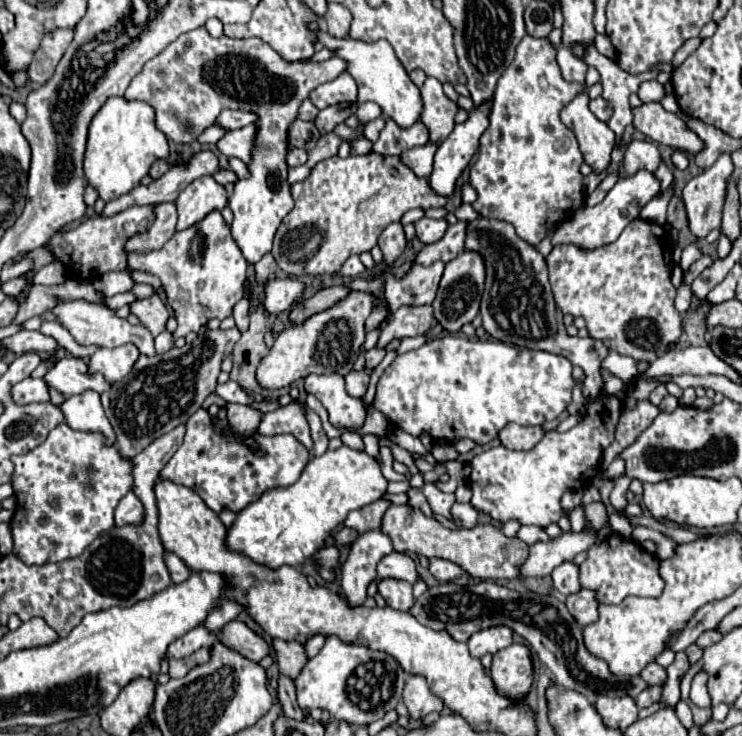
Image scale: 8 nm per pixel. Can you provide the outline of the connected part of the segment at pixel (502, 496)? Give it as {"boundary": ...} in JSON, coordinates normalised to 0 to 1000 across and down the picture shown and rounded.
{"boundary":[[[811,534],[790,550],[790,561],[779,577],[763,588],[739,586],[714,613],[687,613],[679,605],[650,613],[636,624],[631,659],[636,664],[636,686],[658,697],[668,708],[695,705],[704,713],[736,716],[757,702],[755,678],[765,664],[787,667],[798,659],[814,610],[827,599],[833,564],[841,558],[836,537]]]}

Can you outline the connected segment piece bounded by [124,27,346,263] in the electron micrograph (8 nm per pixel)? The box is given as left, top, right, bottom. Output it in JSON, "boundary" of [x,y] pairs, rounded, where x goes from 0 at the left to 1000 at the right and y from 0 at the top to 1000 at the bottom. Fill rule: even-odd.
{"boundary":[[[275,37],[253,42],[243,48],[237,56],[232,56],[216,75],[202,80],[194,94],[178,107],[175,118],[170,121],[170,135],[186,135],[197,137],[210,148],[210,170],[213,175],[237,194],[259,194],[264,186],[283,173],[294,154],[299,148],[323,148],[323,151],[342,151],[345,162],[345,183],[342,183],[342,205],[337,211],[334,221],[334,240],[321,243],[315,249],[315,265],[307,273],[307,281],[315,289],[313,303],[313,322],[321,330],[326,346],[334,357],[348,357],[356,344],[367,338],[367,325],[380,303],[380,298],[394,287],[396,270],[391,265],[391,249],[388,249],[388,221],[385,211],[391,205],[388,194],[388,175],[396,162],[402,162],[402,151],[407,137],[418,132],[418,124],[423,124],[429,115],[442,113],[453,107],[466,94],[466,83],[458,77],[445,77],[434,86],[418,86],[412,83],[385,83],[375,69],[369,69],[361,58],[353,58],[348,50],[337,53],[313,53],[299,48],[296,53],[286,53]]]}

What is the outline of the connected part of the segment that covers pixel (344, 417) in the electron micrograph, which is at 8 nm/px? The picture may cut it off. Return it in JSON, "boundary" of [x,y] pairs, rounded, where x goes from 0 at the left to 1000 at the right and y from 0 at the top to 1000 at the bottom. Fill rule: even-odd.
{"boundary":[[[415,510],[410,529],[420,529],[423,539],[439,553],[443,572],[461,583],[485,583],[493,572],[493,550],[488,542],[466,534],[461,510]]]}

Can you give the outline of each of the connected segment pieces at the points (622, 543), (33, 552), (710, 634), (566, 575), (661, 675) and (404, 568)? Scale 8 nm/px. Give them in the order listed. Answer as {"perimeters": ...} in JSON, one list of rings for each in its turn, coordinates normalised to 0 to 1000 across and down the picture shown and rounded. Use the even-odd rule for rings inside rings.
{"perimeters":[[[[830,724],[817,730],[809,740],[795,743],[792,760],[782,768],[782,792],[790,800],[801,800],[806,817],[819,822],[833,822],[846,808],[887,811],[895,800],[895,789],[887,781],[887,760],[868,749],[857,735],[838,732]]],[[[89,575],[67,586],[62,599],[49,610],[32,618],[22,618],[16,629],[16,662],[22,673],[22,692],[13,708],[19,732],[16,751],[24,754],[24,760],[30,760],[30,765],[35,768],[59,768],[105,757],[135,724],[154,716],[154,692],[159,681],[175,667],[181,654],[175,645],[178,626],[164,624],[156,605],[146,605],[137,591],[100,586]]],[[[960,855],[960,857],[951,857],[951,860],[946,860],[941,868],[938,868],[938,874],[949,882],[949,879],[954,879],[954,876],[960,876],[960,874],[965,874],[965,871],[970,871],[976,863],[968,857],[968,855]]],[[[763,762],[757,768],[752,768],[744,776],[744,789],[747,789],[747,800],[757,808],[768,808],[776,806],[782,800],[779,792],[779,768],[774,762]]],[[[876,901],[871,912],[865,912],[865,923],[871,923],[873,931],[895,931],[898,928],[898,909],[887,901]]],[[[528,749],[526,754],[515,757],[515,762],[509,765],[509,787],[518,787],[518,784],[531,784],[531,787],[544,787],[558,792],[563,787],[563,779],[553,754]]]]}

